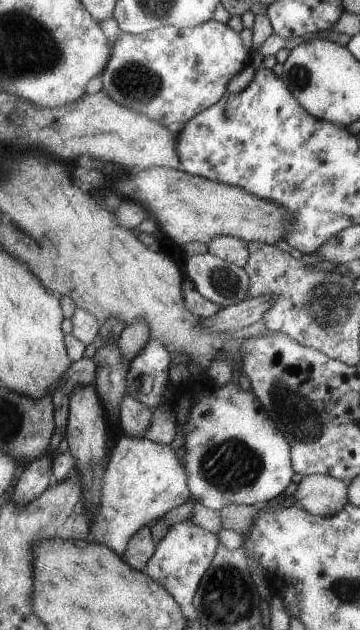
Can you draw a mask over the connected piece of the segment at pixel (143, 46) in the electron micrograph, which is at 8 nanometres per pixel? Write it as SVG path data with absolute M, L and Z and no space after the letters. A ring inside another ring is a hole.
M215 19L199 26L163 26L148 33L120 33L101 72L102 91L123 108L139 110L163 124L185 124L222 100L233 74L251 65L251 54L239 34Z

